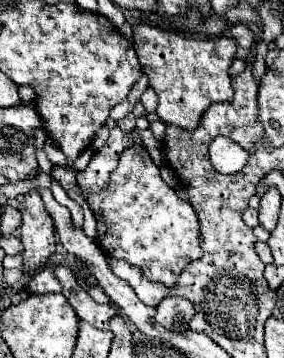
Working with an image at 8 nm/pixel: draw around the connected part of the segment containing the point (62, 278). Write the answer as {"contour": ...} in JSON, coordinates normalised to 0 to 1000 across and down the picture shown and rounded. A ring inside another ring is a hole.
{"contour":[[[201,746],[194,768],[201,768],[208,791],[222,796],[222,824],[257,852],[278,891],[320,902],[342,919],[384,919],[384,897],[391,897],[391,885],[419,880],[419,863],[405,863],[384,846],[370,846],[370,852],[335,846],[320,835],[320,824],[278,802],[278,791],[243,746]]]}

